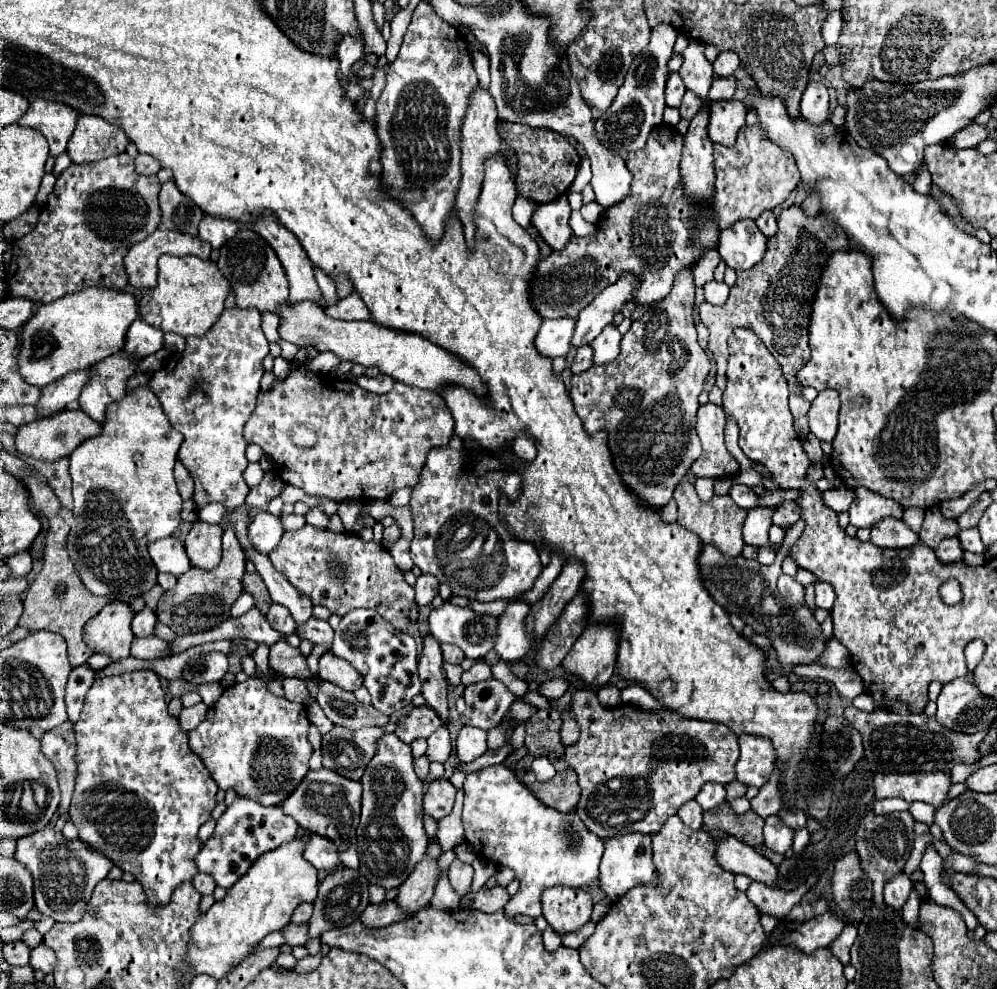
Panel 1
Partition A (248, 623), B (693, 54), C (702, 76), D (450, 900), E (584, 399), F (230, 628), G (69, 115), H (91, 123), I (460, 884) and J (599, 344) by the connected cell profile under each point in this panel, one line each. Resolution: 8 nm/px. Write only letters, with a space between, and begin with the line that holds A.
A F
B C
D
E
G
H
I
J

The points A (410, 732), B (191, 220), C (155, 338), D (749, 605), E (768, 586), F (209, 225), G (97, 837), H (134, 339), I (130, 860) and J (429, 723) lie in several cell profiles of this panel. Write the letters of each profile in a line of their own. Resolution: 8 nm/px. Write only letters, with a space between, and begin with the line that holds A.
A J
B
C H
D E
F
G I

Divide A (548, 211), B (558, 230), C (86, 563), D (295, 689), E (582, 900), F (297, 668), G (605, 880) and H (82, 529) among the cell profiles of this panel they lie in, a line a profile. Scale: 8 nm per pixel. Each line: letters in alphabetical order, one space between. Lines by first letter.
A B
C H
D
E
F
G

